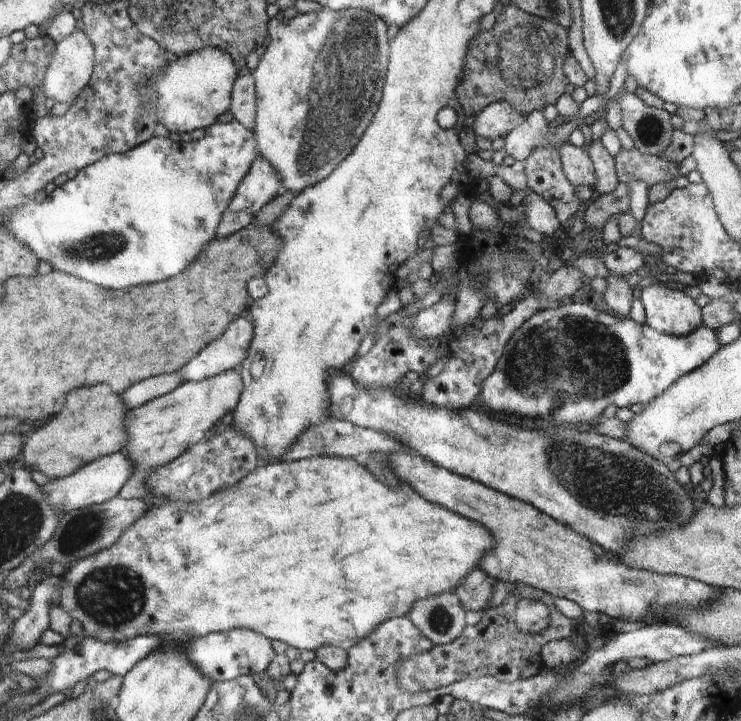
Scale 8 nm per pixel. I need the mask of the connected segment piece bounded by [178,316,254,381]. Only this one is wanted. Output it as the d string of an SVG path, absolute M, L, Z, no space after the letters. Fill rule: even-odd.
M240 316L228 327L228 334L222 334L216 344L208 344L188 368L184 366L178 374L184 381L200 381L227 370L239 369L248 356L250 342L254 338L254 326L250 317Z

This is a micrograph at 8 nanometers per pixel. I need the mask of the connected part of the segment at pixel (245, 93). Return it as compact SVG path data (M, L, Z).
M252 72L241 74L236 80L230 100L233 120L253 131L256 124L256 88Z

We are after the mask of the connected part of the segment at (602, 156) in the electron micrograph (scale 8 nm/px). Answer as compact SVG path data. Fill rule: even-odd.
M601 140L592 141L587 151L596 172L594 190L598 190L602 195L612 193L619 183L615 169L615 157L606 150Z

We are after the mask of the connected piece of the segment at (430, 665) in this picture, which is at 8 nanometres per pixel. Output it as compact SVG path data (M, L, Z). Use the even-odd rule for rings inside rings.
M520 584L508 600L483 611L478 624L465 627L462 634L450 644L433 646L430 651L414 654L399 668L399 683L404 690L412 694L430 689L444 688L466 677L473 679L481 676L493 676L500 681L514 682L518 679L527 679L536 676L544 668L542 659L543 647L550 641L568 639L576 626L582 626L581 620L566 618L554 605L555 597L543 590L534 590L534 587ZM522 598L536 598L550 608L550 624L544 629L542 636L522 636L512 626L512 612Z

